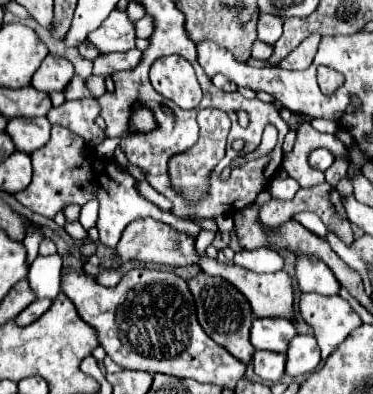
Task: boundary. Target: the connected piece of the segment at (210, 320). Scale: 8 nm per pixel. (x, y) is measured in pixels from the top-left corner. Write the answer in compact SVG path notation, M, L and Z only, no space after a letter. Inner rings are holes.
M199 273L193 279L187 281L189 291L195 297L195 307L197 307L197 319L199 325L203 327L203 331L223 349L227 349L233 357L237 357L243 363L249 363L255 349L249 343L249 329L251 329L251 321L253 321L253 313L251 307L247 303L247 299L225 279L221 277L213 277L207 273Z

